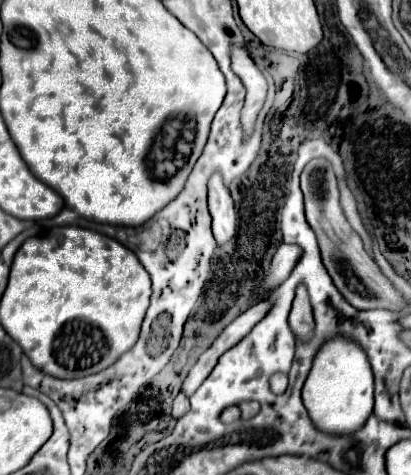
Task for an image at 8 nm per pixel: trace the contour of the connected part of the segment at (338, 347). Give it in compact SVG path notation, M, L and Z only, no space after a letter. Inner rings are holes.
M327 340L315 356L313 368L303 386L303 404L315 428L327 434L353 434L373 414L373 376L365 352L351 340Z

